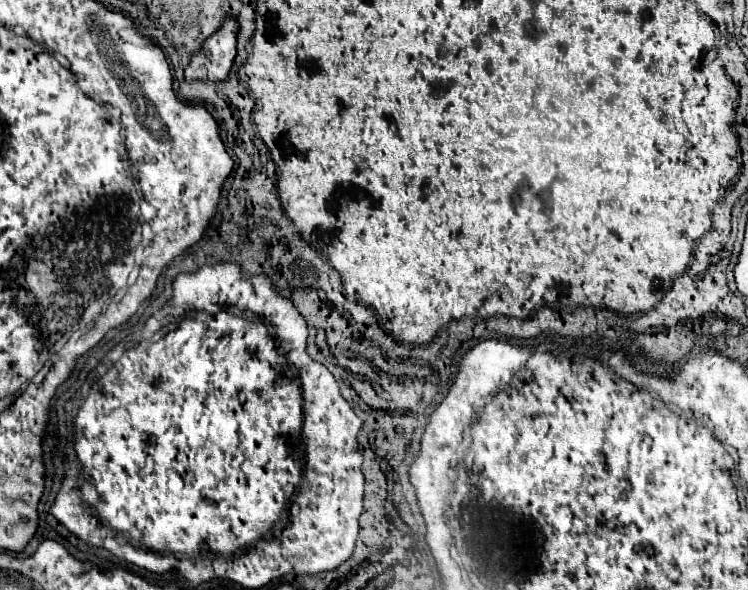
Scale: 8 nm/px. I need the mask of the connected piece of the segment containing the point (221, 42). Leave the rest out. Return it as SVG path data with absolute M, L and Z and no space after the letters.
M227 19L223 27L203 43L203 49L195 53L189 67L185 69L185 79L213 81L213 83L225 81L237 55L235 35L237 35L237 23L235 19Z

